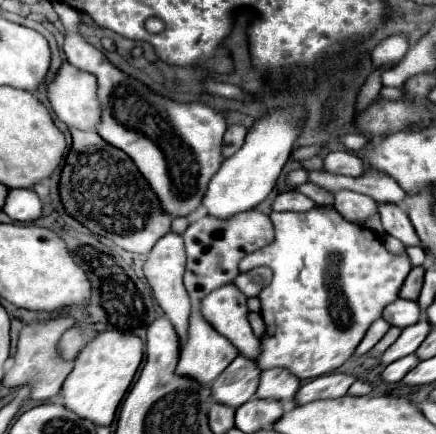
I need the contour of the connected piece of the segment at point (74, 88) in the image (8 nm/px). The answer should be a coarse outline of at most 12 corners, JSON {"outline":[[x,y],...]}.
{"outline":[[63,62],[47,82],[61,122],[95,130],[93,74]]}

